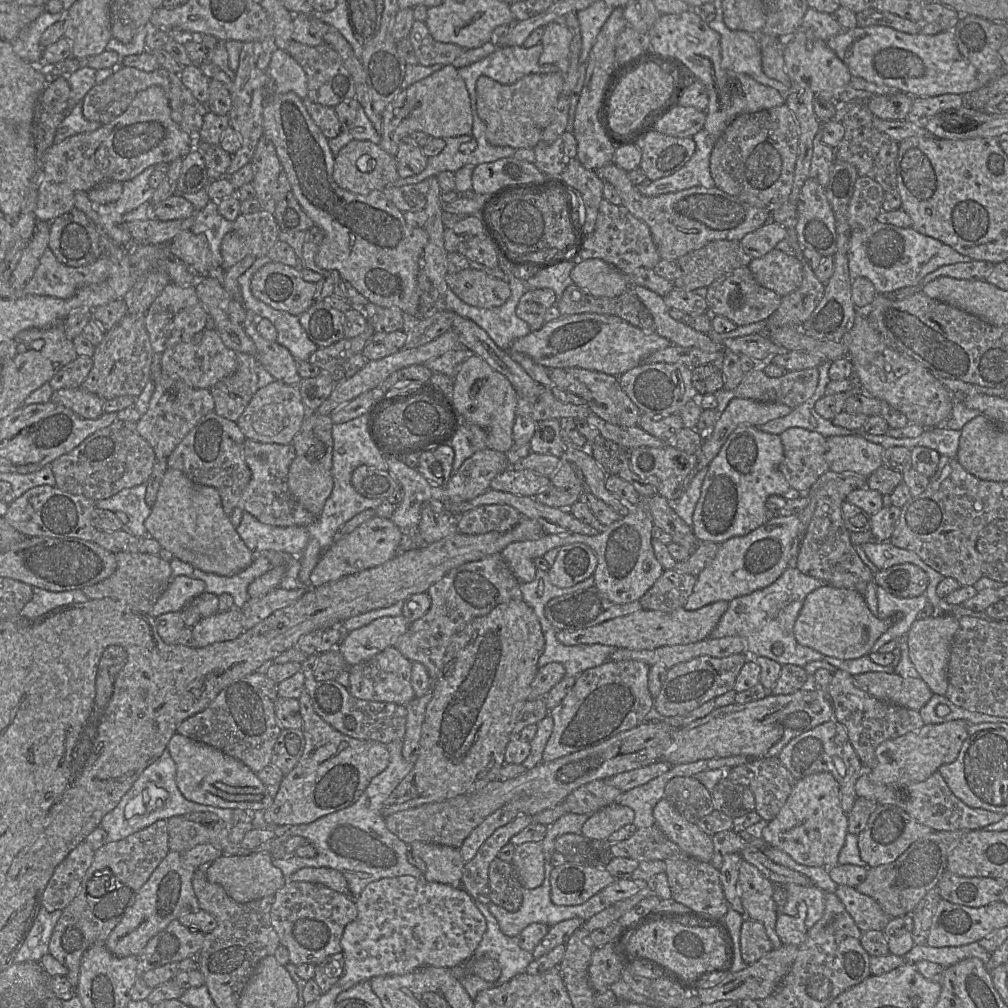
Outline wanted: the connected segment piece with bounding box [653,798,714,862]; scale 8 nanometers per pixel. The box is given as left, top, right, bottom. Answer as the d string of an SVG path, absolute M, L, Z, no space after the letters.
M666 798L655 805L653 815L655 825L668 839L676 843L684 854L711 862L714 853L712 837L684 818Z

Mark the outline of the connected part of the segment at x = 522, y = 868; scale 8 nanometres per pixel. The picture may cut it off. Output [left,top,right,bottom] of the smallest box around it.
[512,842,545,888]

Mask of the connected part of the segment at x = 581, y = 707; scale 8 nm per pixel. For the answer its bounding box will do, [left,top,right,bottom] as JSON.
[542,660,654,762]

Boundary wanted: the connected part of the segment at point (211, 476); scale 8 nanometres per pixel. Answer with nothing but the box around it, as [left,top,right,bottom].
[167,411,252,528]

